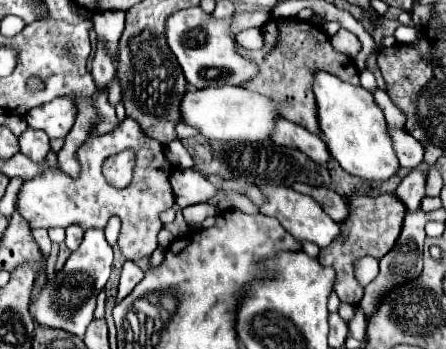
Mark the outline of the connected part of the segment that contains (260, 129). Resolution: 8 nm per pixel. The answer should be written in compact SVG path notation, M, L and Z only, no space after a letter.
M237 86L203 88L203 90L189 88L181 102L181 120L199 128L201 134L209 140L223 140L223 142L267 140L273 134L273 128L279 118L281 118L279 104L275 100Z

